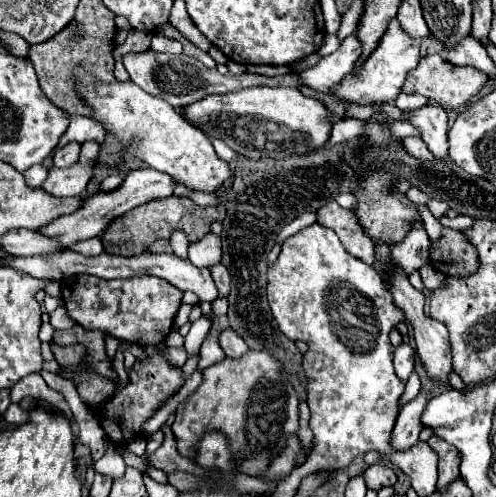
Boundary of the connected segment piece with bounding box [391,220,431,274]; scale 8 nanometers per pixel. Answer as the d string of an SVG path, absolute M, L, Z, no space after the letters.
M413 220L413 226L409 230L409 236L403 238L399 244L391 246L393 260L407 272L411 274L413 270L419 270L421 266L427 264L427 250L429 250L429 236L423 226L423 222Z

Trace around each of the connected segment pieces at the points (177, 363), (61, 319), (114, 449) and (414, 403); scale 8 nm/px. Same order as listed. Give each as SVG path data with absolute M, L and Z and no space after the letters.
M167 348L165 350L165 360L175 366L175 368L181 368L185 362L187 362L187 352L185 348Z
M57 308L55 312L49 314L51 316L51 326L55 330L65 330L65 328L71 328L75 322L69 318L69 314L65 312L65 308Z
M109 444L105 456L95 462L95 470L99 474L109 476L111 480L117 480L125 472L125 462L123 462L123 450L117 444Z
M419 392L417 398L413 398L411 402L407 402L401 408L401 414L397 418L393 438L391 438L391 442L397 450L407 450L419 440L419 432L423 428L419 424L419 414L423 414L423 408L427 406L427 400L431 396L433 394L429 394L429 392Z

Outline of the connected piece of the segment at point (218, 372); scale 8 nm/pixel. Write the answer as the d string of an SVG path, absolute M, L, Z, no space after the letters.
M249 350L241 358L223 358L205 368L201 386L177 406L177 418L171 428L181 456L189 458L193 456L193 448L203 432L225 432L231 438L231 448L241 472L257 476L283 450L285 436L297 432L299 398L293 386L285 382L275 356Z

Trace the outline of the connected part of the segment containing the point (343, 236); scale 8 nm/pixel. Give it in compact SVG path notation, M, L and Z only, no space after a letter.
M331 200L329 204L317 210L317 222L327 228L333 228L347 252L367 264L373 264L375 242L363 232L359 218L351 210L345 210L335 200Z

